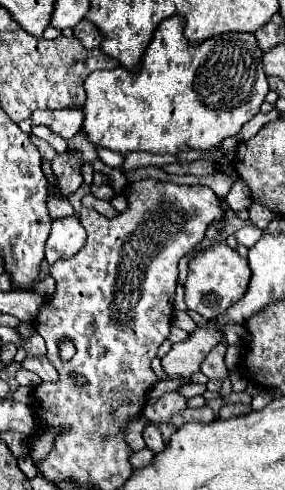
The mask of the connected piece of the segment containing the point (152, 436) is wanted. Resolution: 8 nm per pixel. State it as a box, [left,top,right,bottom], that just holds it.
[144,423,164,453]

